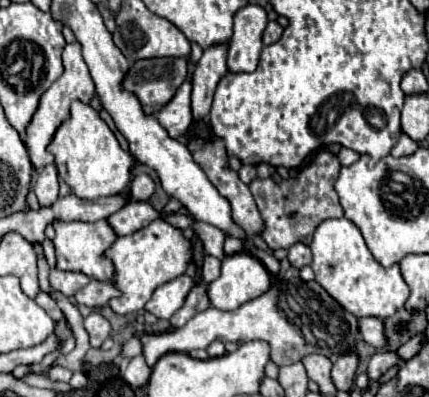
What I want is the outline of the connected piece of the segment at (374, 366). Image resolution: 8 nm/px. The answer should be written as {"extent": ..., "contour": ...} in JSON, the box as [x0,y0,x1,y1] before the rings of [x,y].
{"extent":[367,352,401,380],"contour":[[[377,352],[373,358],[371,358],[371,362],[369,362],[369,368],[367,368],[367,374],[369,374],[369,378],[371,380],[379,380],[379,376],[383,374],[383,372],[387,372],[393,364],[399,364],[401,362],[401,358],[397,356],[397,352]]]}

